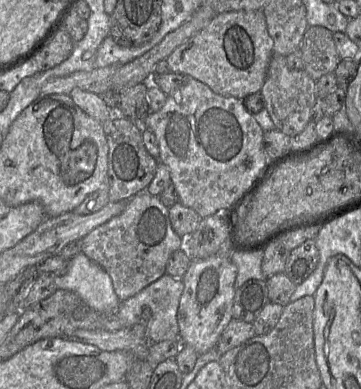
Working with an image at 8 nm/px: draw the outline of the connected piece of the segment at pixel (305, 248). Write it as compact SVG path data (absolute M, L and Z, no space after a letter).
M308 239L290 252L285 265L285 274L297 286L311 275L318 261L316 242Z

